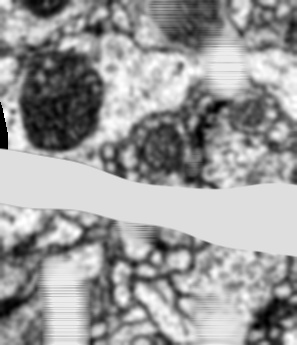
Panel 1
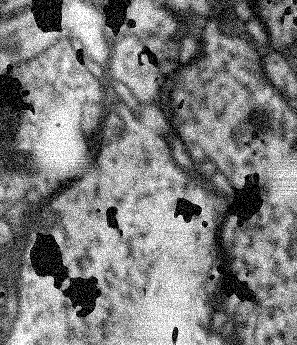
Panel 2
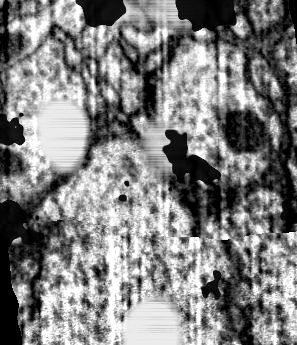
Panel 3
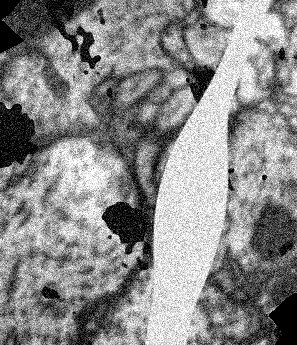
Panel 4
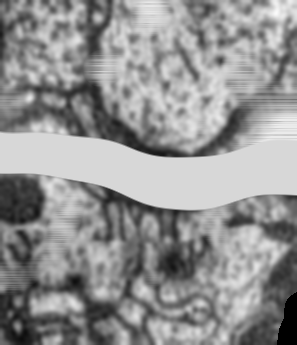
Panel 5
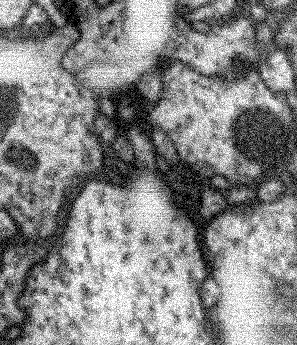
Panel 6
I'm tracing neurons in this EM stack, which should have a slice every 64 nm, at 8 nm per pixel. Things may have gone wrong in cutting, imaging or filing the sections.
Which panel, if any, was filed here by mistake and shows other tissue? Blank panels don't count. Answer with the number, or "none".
1

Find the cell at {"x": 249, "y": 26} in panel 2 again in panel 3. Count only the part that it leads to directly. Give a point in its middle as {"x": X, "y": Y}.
{"x": 241, "y": 25}

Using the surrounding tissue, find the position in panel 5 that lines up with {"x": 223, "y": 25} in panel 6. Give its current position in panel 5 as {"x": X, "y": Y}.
{"x": 54, "y": 316}

